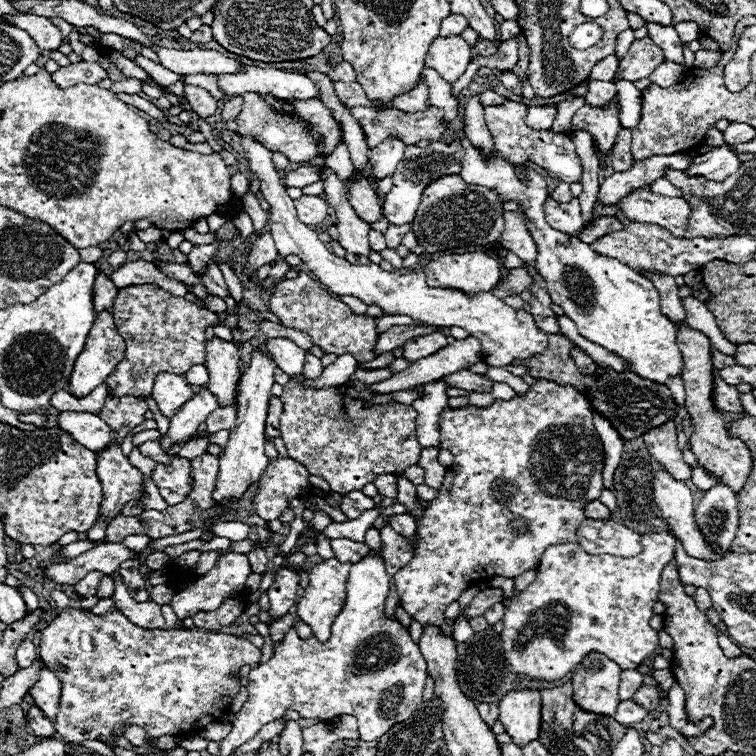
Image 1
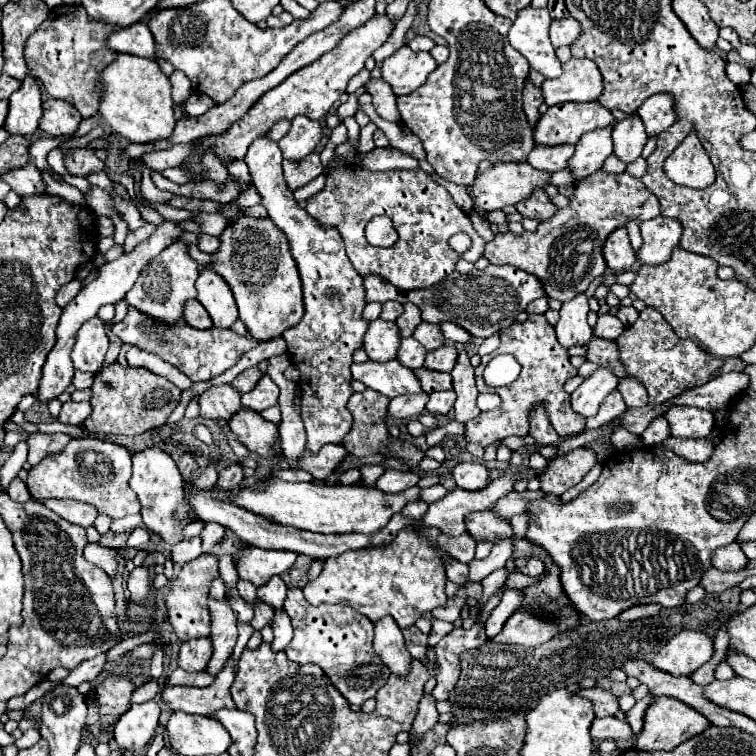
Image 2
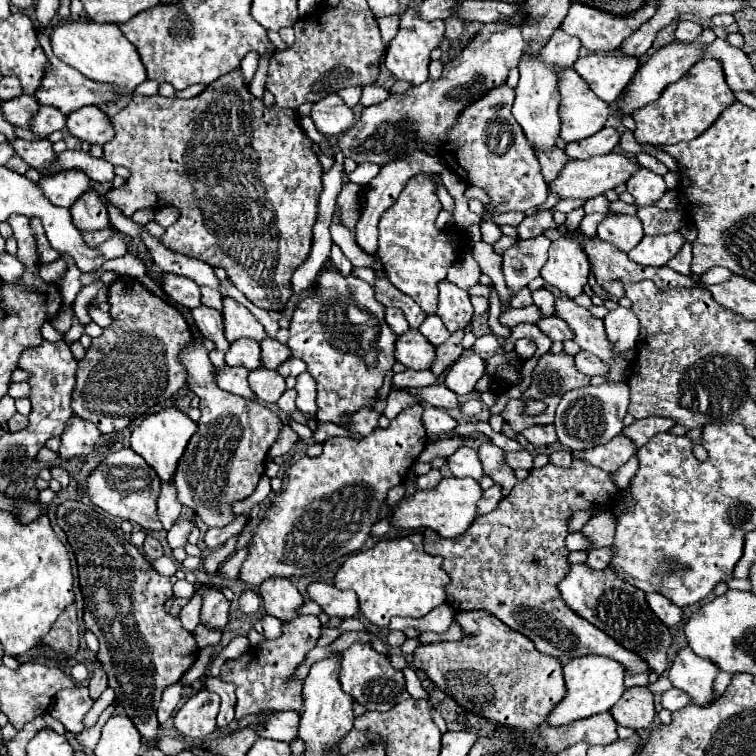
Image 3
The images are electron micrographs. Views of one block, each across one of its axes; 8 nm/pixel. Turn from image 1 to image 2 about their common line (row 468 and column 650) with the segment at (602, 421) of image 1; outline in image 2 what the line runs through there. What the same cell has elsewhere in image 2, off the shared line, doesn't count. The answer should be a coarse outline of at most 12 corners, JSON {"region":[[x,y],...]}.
{"region":[[640,604],[618,616],[618,620],[638,618],[658,614],[660,604]]}

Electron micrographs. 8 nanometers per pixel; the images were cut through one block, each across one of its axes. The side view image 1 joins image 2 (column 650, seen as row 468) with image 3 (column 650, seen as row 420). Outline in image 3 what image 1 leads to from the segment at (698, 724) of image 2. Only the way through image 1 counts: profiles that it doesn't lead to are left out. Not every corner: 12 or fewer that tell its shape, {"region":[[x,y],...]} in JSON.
{"region":[[628,688],[612,706],[620,726],[634,730],[654,722],[654,696]]}

